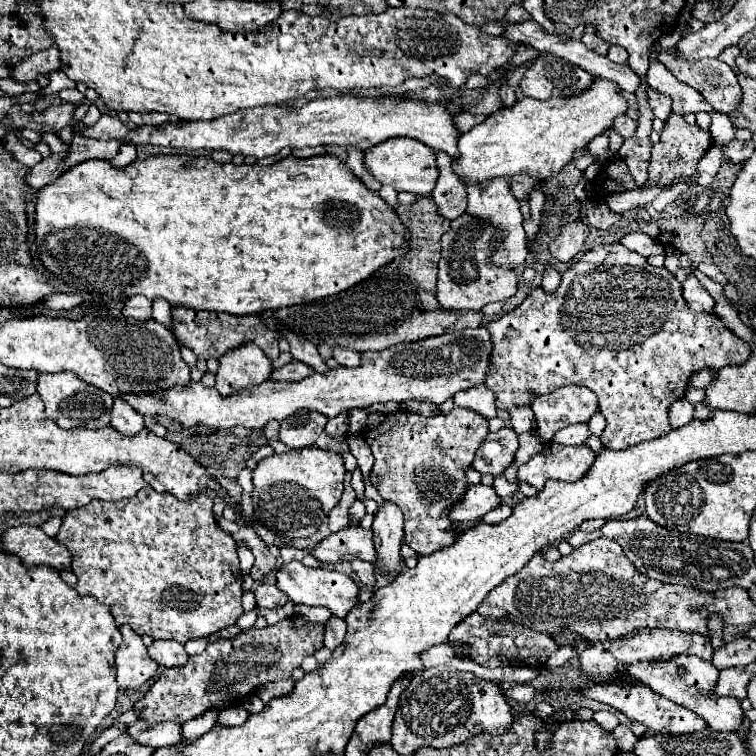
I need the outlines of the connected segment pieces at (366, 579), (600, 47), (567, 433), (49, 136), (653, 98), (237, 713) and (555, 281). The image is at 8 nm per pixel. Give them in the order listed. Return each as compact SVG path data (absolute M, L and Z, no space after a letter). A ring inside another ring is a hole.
M354 561L354 563L352 563L352 569L354 569L356 579L358 579L368 591L374 591L374 585L376 585L374 565L366 565L364 561Z
M586 27L586 29L584 29L582 43L584 43L588 49L596 51L598 55L608 55L608 47L606 47L606 43L604 43L600 37L594 37L594 31L592 31L590 27Z
M578 423L578 425L568 425L560 429L552 441L560 441L564 445L582 445L590 439L590 429L588 423Z
M50 132L41 133L41 141L48 144L51 152L58 153L60 155L61 153L68 151L70 147L70 144L62 142L57 134Z
M648 89L648 105L650 105L650 109L652 109L652 113L654 113L654 117L658 117L658 119L666 119L668 115L670 115L670 107L672 107L672 101L666 97L666 95L662 95L662 93L658 93L658 91L654 91L654 89Z
M236 705L222 713L222 725L240 725L246 721L246 717L248 717L248 711Z
M548 265L546 271L542 273L542 287L546 287L546 293L552 293L560 285L560 279L562 279L562 273L556 267Z

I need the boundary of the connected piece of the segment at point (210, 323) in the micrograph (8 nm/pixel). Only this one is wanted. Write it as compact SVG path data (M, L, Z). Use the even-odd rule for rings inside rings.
M172 307L172 321L174 337L186 347L190 347L202 359L220 359L226 351L236 349L244 343L256 343L270 359L276 359L280 353L276 335L262 323L258 315L230 315L218 311L194 311L188 307Z

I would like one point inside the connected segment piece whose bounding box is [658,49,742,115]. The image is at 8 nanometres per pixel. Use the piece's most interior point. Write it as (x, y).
(715, 80)

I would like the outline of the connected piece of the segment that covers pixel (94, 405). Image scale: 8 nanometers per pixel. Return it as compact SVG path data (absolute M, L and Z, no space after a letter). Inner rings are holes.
M40 373L38 393L46 405L46 417L50 417L62 429L102 429L110 425L114 397L94 385L80 381L74 373Z

